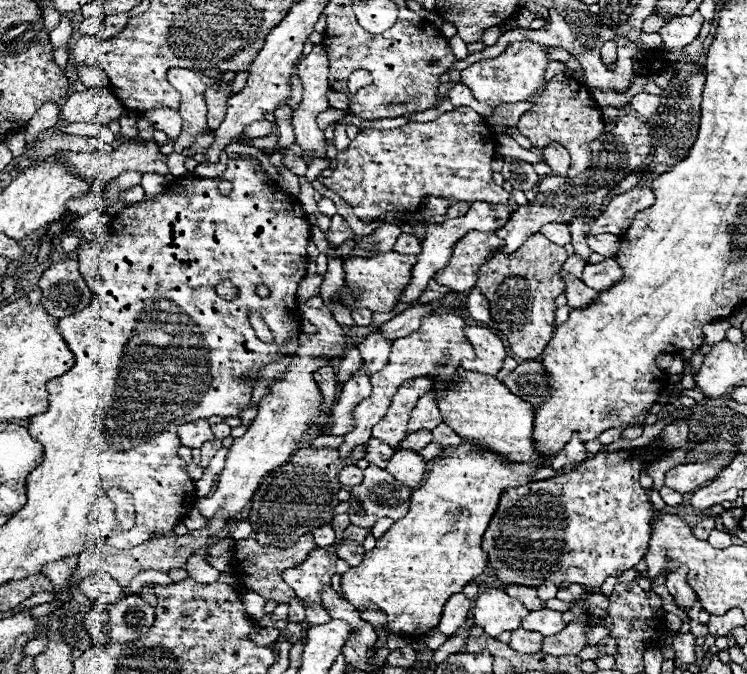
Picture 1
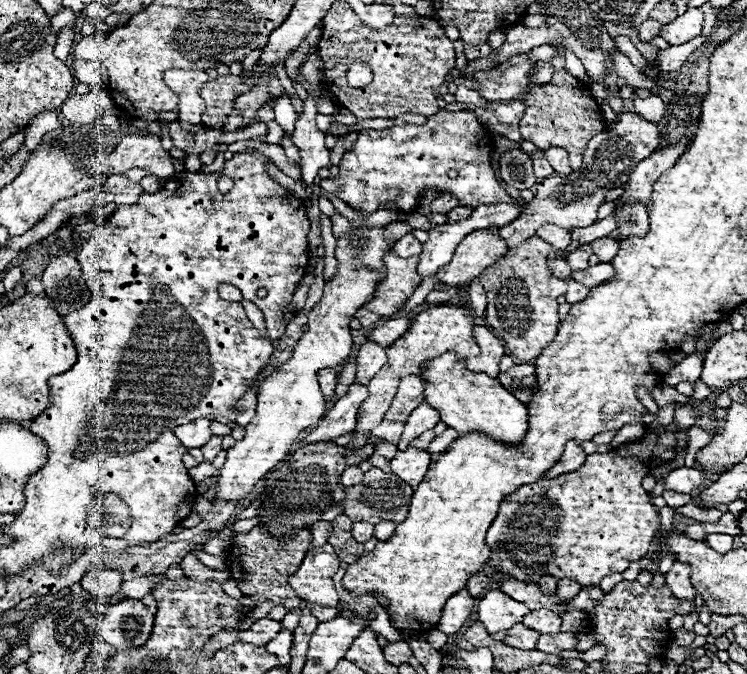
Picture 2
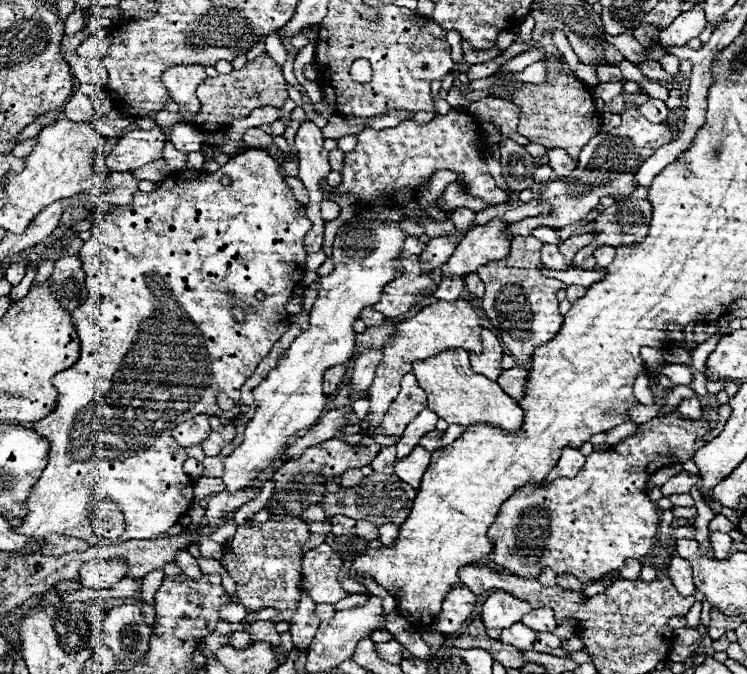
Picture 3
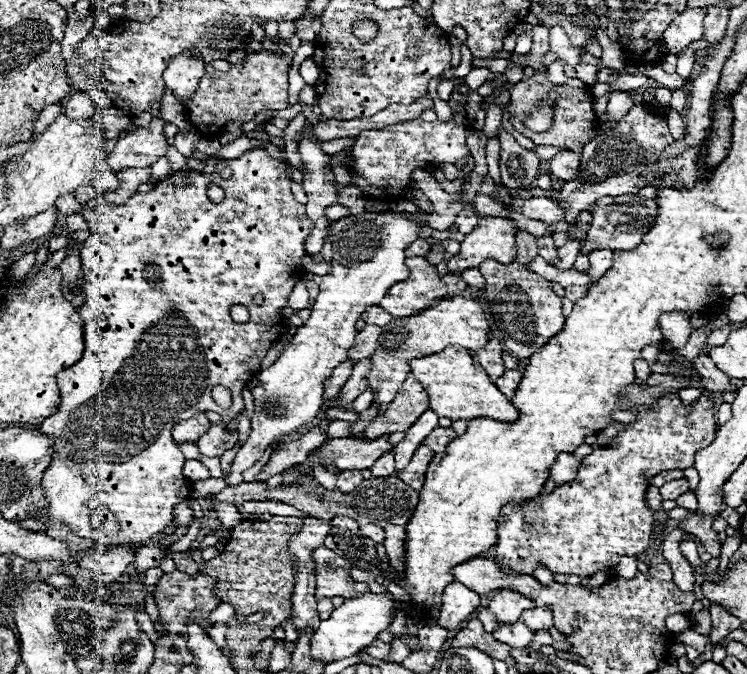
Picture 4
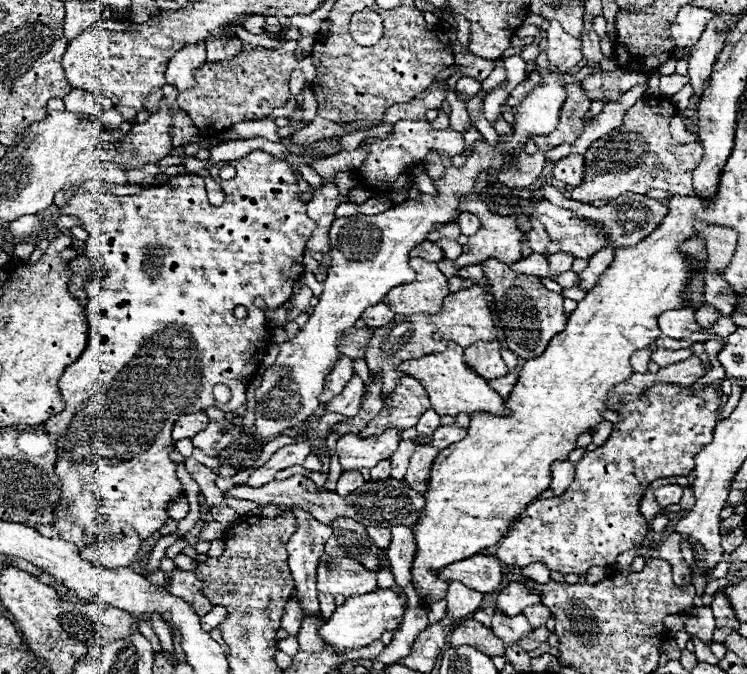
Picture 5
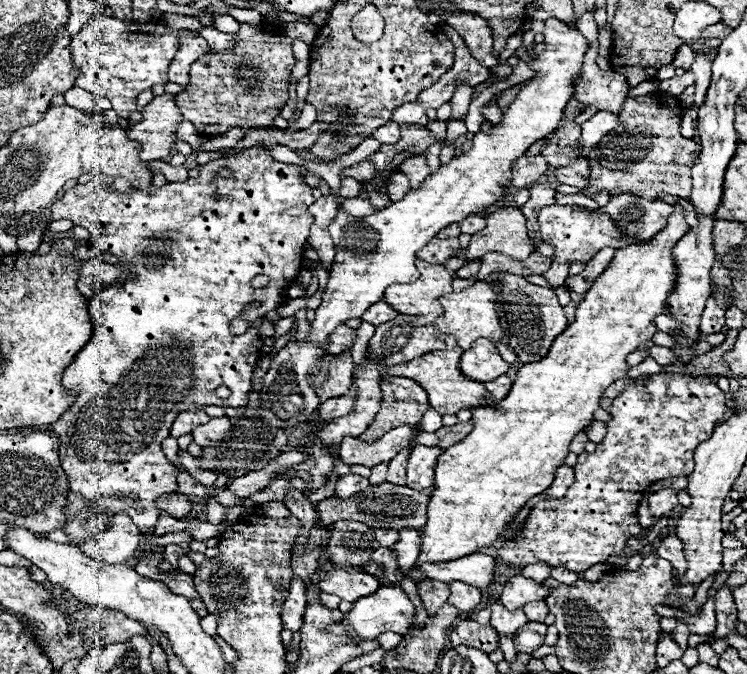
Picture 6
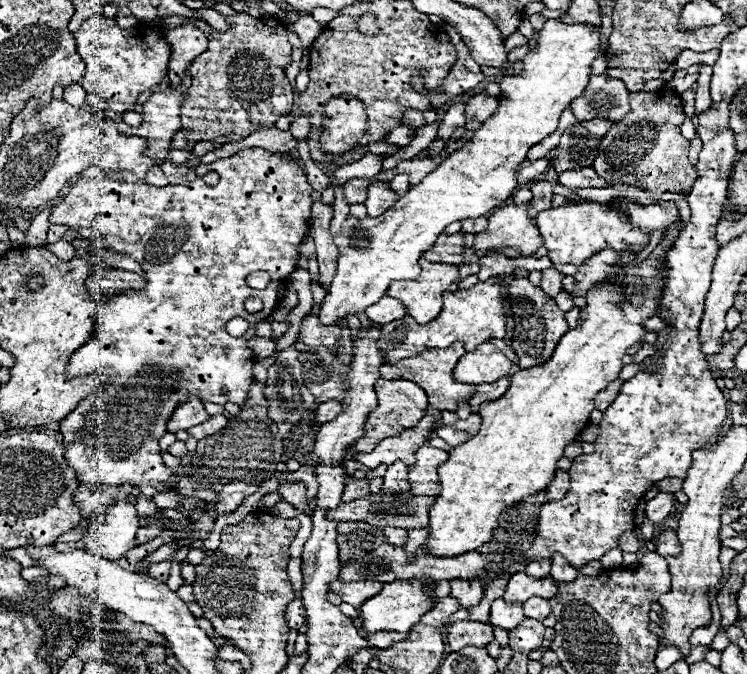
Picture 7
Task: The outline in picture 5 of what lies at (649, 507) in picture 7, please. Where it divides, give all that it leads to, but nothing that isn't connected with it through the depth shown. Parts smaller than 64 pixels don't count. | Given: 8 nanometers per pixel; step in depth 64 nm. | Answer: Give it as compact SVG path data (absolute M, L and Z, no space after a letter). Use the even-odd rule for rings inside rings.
M670 484L670 486L662 486L658 490L654 490L654 498L658 502L660 508L668 508L672 504L678 504L680 496L682 496L682 486L676 486L676 484Z

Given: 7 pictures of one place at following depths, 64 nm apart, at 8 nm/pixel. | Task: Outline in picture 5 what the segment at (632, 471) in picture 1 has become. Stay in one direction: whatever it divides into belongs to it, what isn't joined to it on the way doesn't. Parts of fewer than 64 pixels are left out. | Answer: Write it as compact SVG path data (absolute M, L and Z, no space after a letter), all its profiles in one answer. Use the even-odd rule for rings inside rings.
M656 382L646 390L644 396L626 394L620 404L614 406L614 412L618 412L622 420L614 422L608 440L582 456L582 460L576 464L576 478L562 496L534 500L530 506L526 506L526 510L514 520L514 526L502 538L496 550L498 560L516 568L524 568L532 562L544 562L550 570L580 576L592 566L614 564L616 556L624 550L640 548L648 532L648 522L638 510L646 488L656 478L688 476L694 470L694 456L702 446L710 444L720 408L722 392L714 386L702 386L700 390L694 390L692 386L684 388L678 384Z

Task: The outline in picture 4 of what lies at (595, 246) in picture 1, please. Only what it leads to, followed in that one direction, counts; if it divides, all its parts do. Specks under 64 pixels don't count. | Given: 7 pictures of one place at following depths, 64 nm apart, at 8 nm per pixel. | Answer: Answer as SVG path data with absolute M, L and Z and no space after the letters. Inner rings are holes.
M594 250L588 254L588 258L590 258L590 268L586 270L586 274L592 276L592 282L598 282L600 276L612 266L614 254L612 250Z

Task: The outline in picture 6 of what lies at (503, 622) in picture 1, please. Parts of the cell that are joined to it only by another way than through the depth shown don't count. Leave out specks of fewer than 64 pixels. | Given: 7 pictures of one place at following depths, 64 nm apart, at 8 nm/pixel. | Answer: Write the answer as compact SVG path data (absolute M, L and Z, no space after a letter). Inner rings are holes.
M516 574L504 586L504 590L500 594L500 602L508 610L516 610L516 608L526 606L532 600L544 600L546 596L550 596L550 588L546 584L526 578L522 574Z

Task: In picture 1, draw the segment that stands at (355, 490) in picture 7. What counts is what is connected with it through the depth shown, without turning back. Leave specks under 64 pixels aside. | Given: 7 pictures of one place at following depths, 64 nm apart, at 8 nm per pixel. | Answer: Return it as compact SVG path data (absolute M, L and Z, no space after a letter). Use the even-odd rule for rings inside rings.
M346 466L346 468L342 468L340 474L338 474L340 482L342 482L344 486L348 486L348 488L360 484L360 482L362 482L362 476L364 476L364 472L362 472L358 466Z

